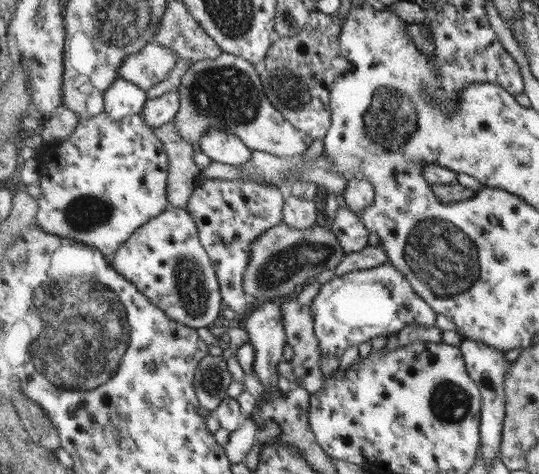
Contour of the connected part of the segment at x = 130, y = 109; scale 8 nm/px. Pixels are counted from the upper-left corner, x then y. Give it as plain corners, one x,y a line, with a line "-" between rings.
121,77
107,91
106,111
115,120
123,120
130,115
142,114
149,101
147,90

